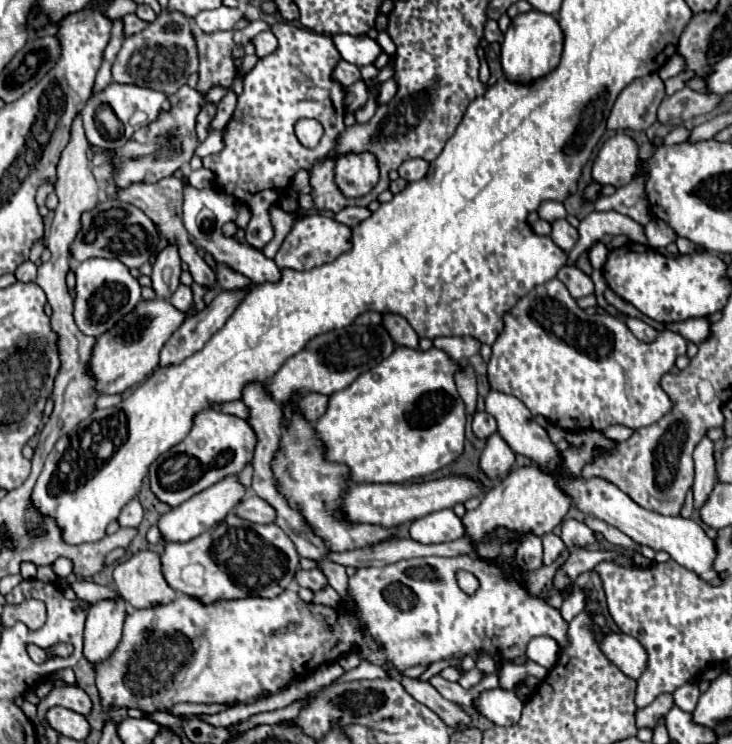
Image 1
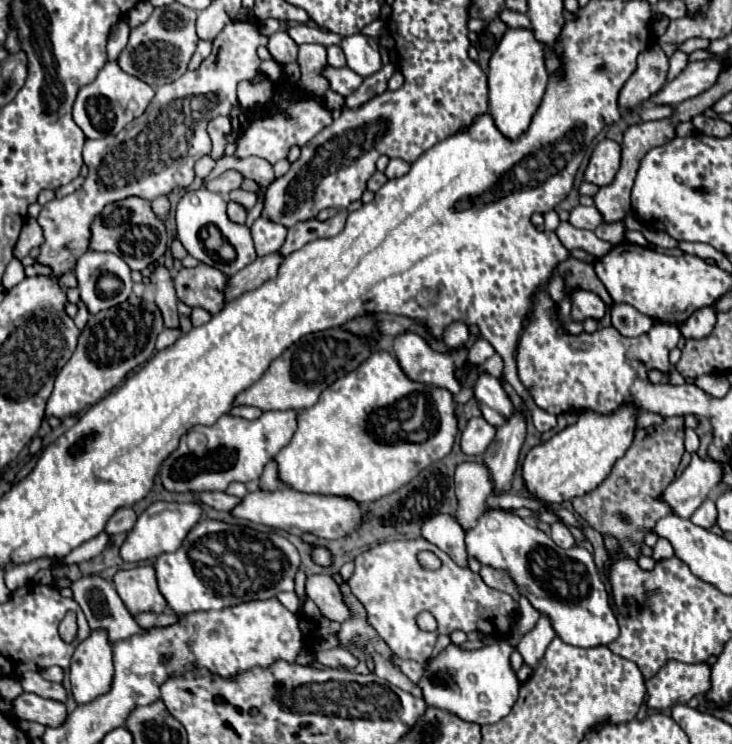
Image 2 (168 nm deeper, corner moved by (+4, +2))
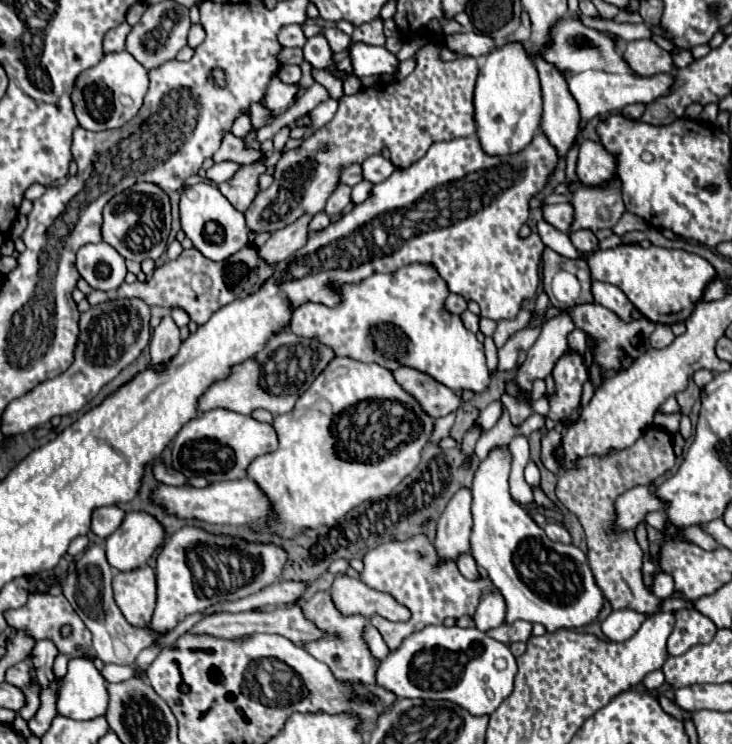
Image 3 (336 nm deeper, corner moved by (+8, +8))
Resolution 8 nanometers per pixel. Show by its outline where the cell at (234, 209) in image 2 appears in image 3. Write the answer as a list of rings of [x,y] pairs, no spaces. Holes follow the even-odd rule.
[[[245,165],[241,167],[241,171],[231,179],[219,185],[219,191],[227,197],[227,201],[241,213],[245,213],[245,209],[249,209],[253,197],[257,195],[259,187],[257,187],[257,177],[265,173],[263,165]]]

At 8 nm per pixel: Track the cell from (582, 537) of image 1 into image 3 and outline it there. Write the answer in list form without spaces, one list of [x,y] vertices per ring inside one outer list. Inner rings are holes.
[[[549,523],[549,525],[545,527],[545,533],[547,533],[547,537],[553,539],[553,541],[571,543],[571,535],[569,535],[569,531],[567,531],[563,525],[559,525],[559,523]]]

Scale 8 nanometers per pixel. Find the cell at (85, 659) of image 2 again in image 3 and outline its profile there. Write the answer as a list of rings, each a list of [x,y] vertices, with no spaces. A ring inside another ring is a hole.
[[[93,655],[73,657],[57,695],[57,713],[71,719],[93,719],[107,711],[107,703],[107,681],[93,665]]]

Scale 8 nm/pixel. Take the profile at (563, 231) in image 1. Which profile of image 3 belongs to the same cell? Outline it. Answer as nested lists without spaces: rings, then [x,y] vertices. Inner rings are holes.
[[[577,229],[573,233],[569,233],[569,239],[573,241],[577,251],[597,251],[597,237],[593,233],[589,233],[589,229]]]

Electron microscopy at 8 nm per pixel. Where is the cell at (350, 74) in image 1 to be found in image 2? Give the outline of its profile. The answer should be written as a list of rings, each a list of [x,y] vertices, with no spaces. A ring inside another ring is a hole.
[[[339,45],[327,47],[327,63],[333,67],[345,67],[345,53],[341,51]]]

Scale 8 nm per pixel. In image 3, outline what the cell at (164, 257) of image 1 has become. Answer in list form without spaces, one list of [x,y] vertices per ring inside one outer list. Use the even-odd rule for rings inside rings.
[[[169,313],[161,317],[161,323],[155,327],[153,337],[151,337],[151,363],[167,363],[179,349],[181,337],[179,337],[179,327],[171,319]]]

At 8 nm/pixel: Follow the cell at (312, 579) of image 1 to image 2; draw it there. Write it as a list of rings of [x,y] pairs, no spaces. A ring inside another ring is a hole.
[[[313,575],[307,579],[307,597],[311,597],[317,607],[321,609],[321,615],[345,623],[351,617],[351,609],[347,607],[343,593],[339,589],[339,583],[331,579],[329,575]]]

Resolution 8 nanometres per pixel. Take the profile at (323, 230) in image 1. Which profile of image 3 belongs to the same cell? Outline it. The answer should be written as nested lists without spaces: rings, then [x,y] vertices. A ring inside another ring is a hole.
[[[339,183],[339,187],[335,189],[335,193],[327,201],[327,215],[339,215],[347,207],[347,203],[351,199],[349,195],[351,195],[351,187]]]

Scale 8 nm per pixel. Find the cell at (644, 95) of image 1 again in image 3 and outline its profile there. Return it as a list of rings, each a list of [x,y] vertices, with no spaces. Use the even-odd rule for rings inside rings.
[[[653,39],[629,41],[623,53],[627,65],[639,77],[651,77],[657,73],[673,71],[673,61],[667,51],[663,51]]]

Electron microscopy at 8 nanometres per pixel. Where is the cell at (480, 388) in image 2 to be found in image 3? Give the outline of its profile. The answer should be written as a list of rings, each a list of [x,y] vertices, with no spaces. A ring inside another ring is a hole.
[[[407,265],[397,273],[375,273],[369,279],[363,279],[355,285],[343,287],[343,303],[337,307],[325,307],[319,303],[301,305],[291,319],[291,331],[299,337],[315,337],[321,343],[333,347],[337,357],[353,357],[363,363],[379,363],[395,371],[401,365],[415,367],[423,373],[429,373],[439,383],[447,385],[453,391],[473,391],[483,393],[489,389],[491,377],[485,365],[483,343],[477,341],[475,333],[467,331],[459,315],[443,311],[443,299],[449,295],[445,281],[437,275],[431,265]]]

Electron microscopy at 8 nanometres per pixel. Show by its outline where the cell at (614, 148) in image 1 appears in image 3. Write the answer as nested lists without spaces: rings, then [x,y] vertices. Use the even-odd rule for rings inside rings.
[[[583,141],[577,159],[577,177],[583,185],[603,185],[615,173],[615,157],[599,141]]]

